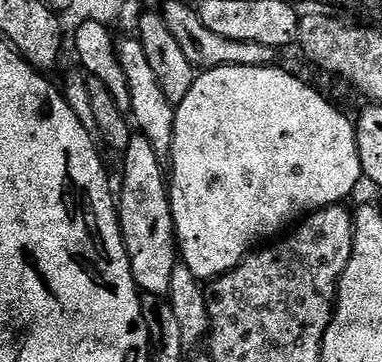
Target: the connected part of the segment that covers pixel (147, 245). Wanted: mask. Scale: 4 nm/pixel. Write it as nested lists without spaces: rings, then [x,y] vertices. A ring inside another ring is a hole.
[[[145,140],[130,141],[128,148],[121,151],[120,158],[123,174],[122,194],[120,190],[116,198],[118,222],[122,226],[122,239],[128,252],[134,283],[143,295],[169,295],[180,262],[180,251],[176,245],[163,159],[156,156],[156,148]]]

